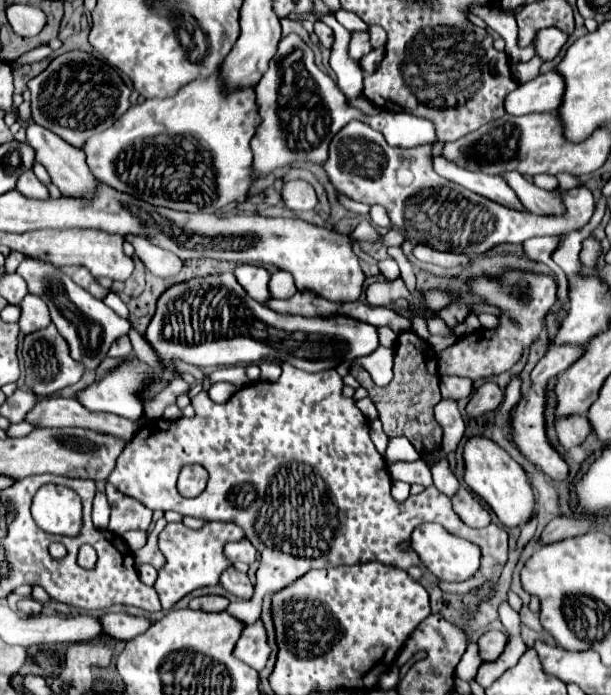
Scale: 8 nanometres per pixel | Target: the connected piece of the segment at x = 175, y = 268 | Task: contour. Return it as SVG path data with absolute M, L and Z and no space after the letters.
M125 237L127 241L133 243L135 247L135 255L145 263L145 267L157 275L157 277L173 277L181 271L183 261L173 255L171 251L165 251L157 245L153 245L149 239L145 237Z

